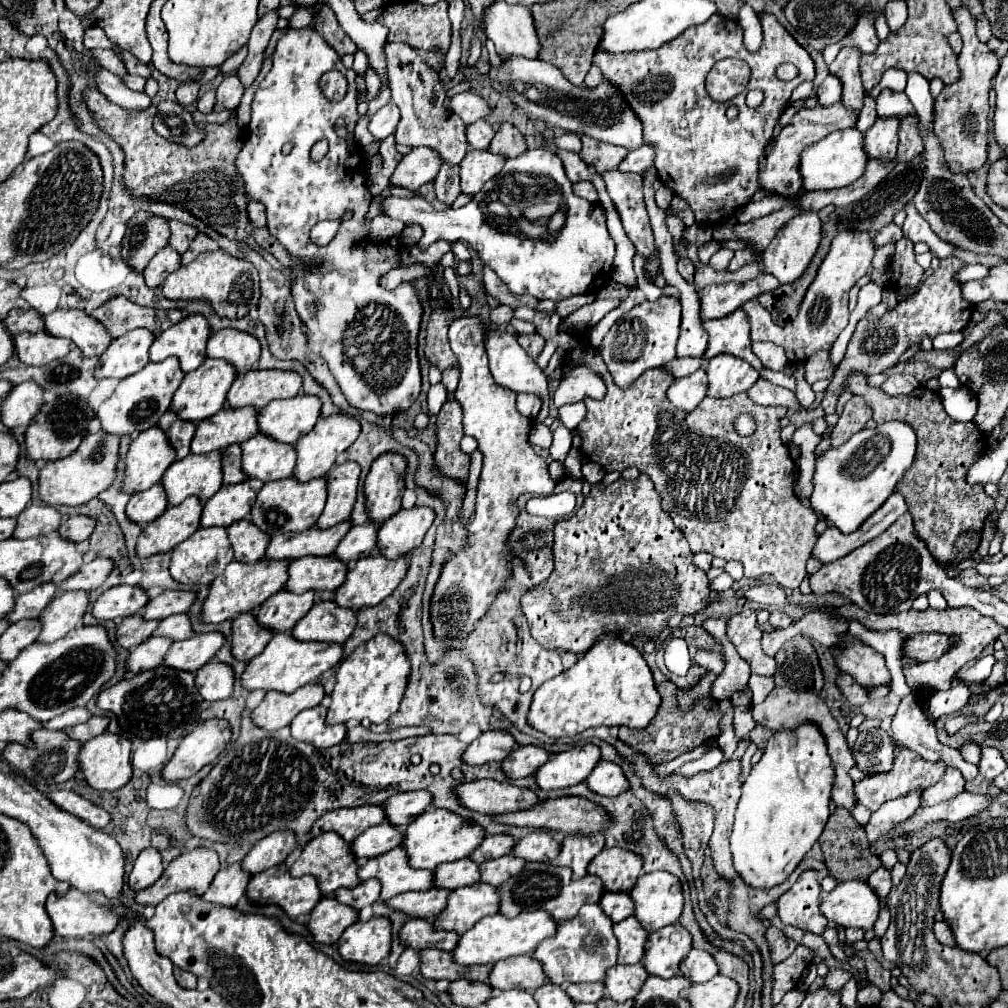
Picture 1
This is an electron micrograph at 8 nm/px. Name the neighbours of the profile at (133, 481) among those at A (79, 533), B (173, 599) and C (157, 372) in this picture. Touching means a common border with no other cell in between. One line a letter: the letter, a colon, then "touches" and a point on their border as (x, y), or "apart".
A: apart
B: apart
C: touches (149, 428)

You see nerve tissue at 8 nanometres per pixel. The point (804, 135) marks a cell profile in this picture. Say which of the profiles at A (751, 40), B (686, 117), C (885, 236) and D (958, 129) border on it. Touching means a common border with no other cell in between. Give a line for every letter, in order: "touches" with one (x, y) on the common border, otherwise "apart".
A: apart
B: touches (759, 165)
C: apart
D: apart

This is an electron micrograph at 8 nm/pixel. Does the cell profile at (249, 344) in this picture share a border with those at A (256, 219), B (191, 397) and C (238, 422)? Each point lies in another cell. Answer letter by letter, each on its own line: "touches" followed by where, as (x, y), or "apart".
A: apart
B: touches (225, 360)
C: apart

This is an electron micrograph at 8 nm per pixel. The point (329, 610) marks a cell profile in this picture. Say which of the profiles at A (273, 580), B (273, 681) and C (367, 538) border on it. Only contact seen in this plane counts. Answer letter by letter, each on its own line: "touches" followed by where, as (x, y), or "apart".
A: apart
B: touches (314, 640)
C: apart

